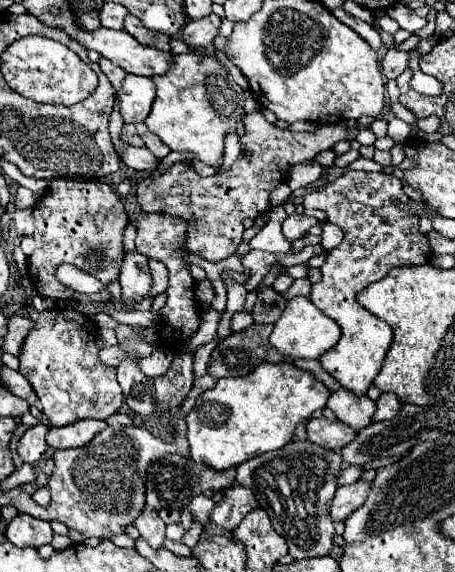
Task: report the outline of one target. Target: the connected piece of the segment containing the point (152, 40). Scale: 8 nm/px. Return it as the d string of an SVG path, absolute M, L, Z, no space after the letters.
M127 16L125 18L125 30L141 44L145 46L153 46L153 48L159 48L159 50L169 50L169 36L167 34L161 34L161 32L155 32L155 30L149 30L145 28L139 18L135 16Z

